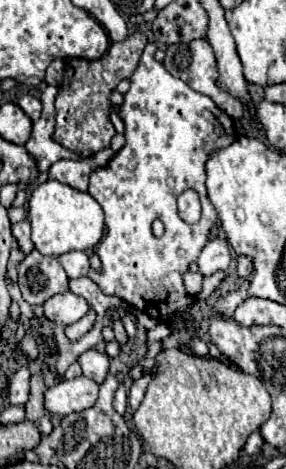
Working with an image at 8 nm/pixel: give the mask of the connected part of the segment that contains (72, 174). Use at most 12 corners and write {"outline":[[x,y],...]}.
{"outline":[[102,149],[86,161],[56,161],[48,179],[78,191],[88,189],[92,169],[106,165],[115,153]]}

